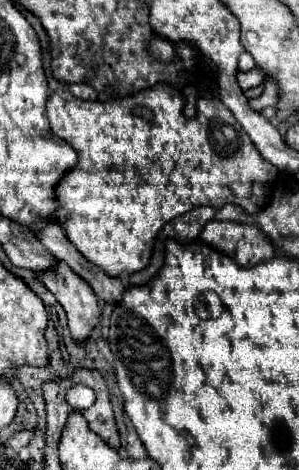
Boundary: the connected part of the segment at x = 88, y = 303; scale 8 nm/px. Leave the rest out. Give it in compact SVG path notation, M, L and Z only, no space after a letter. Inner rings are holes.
M56 260L54 270L44 276L38 274L38 278L64 306L72 338L78 342L86 340L90 330L100 322L98 298L94 290L90 290L88 282L82 280L70 266L62 264L62 260Z

